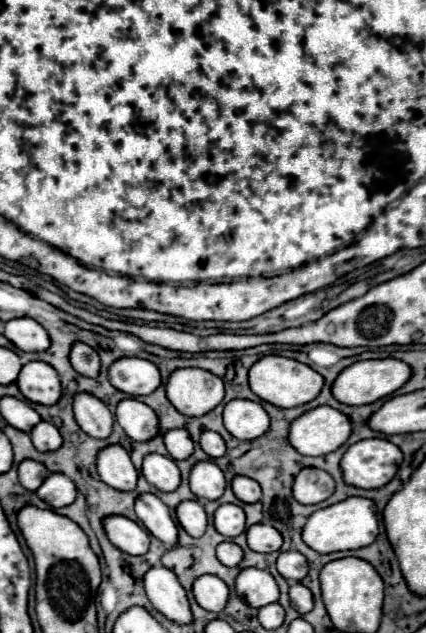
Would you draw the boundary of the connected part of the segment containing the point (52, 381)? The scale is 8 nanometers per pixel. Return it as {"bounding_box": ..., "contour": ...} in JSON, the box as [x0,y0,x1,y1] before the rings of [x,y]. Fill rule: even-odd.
{"bounding_box":[17,362,61,406],"contour":[[[29,362],[23,366],[17,386],[21,394],[33,402],[51,406],[61,398],[61,382],[57,372],[45,362]]]}

